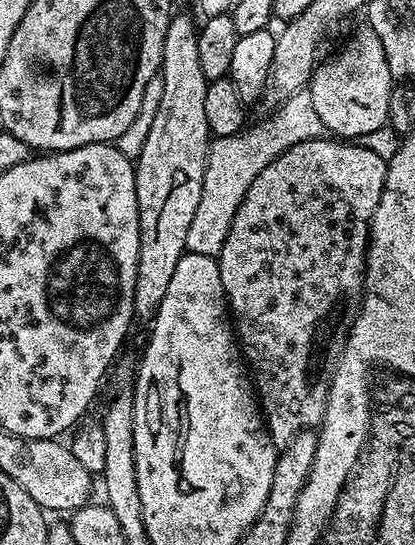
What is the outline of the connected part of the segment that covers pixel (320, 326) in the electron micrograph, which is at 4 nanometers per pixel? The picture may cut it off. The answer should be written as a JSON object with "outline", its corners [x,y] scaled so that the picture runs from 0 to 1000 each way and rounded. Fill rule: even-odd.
{"outline":[[[771,253],[745,261],[716,261],[716,268],[696,268],[687,283],[658,290],[658,297],[648,297],[648,305],[639,305],[639,312],[629,312],[629,319],[610,327],[610,341],[600,341],[581,378],[571,378],[571,393],[561,400],[561,415],[552,415],[542,451],[533,451],[528,461],[523,475],[533,495],[533,525],[547,541],[552,578],[629,743],[641,789],[653,798],[665,824],[689,822],[694,811],[718,793],[766,787],[778,774],[798,695],[817,653],[827,648],[846,594],[855,589],[865,560],[875,554],[875,497],[884,492],[884,444],[894,431],[894,402],[899,385],[908,385],[908,371],[918,371],[930,317],[933,295],[899,283],[899,275],[880,275],[880,268],[870,268],[863,261],[839,261],[827,253]]]}

